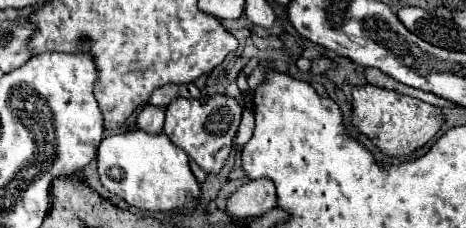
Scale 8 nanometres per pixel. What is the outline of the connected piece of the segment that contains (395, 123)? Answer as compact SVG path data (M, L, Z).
M354 86L352 90L352 106L354 106L354 116L352 122L354 126L366 134L374 144L390 156L408 156L416 148L422 148L438 130L442 128L442 112L440 108L426 104L422 100L398 94L394 90L386 88L376 88L376 86Z

